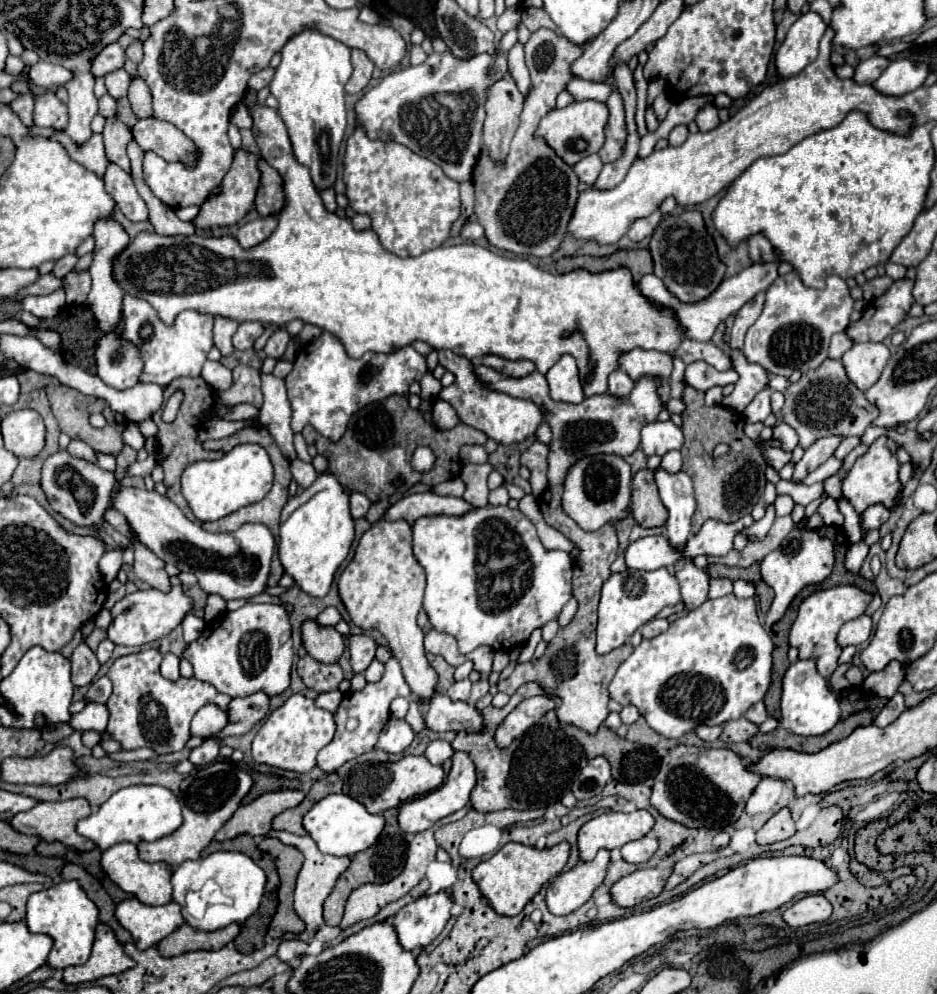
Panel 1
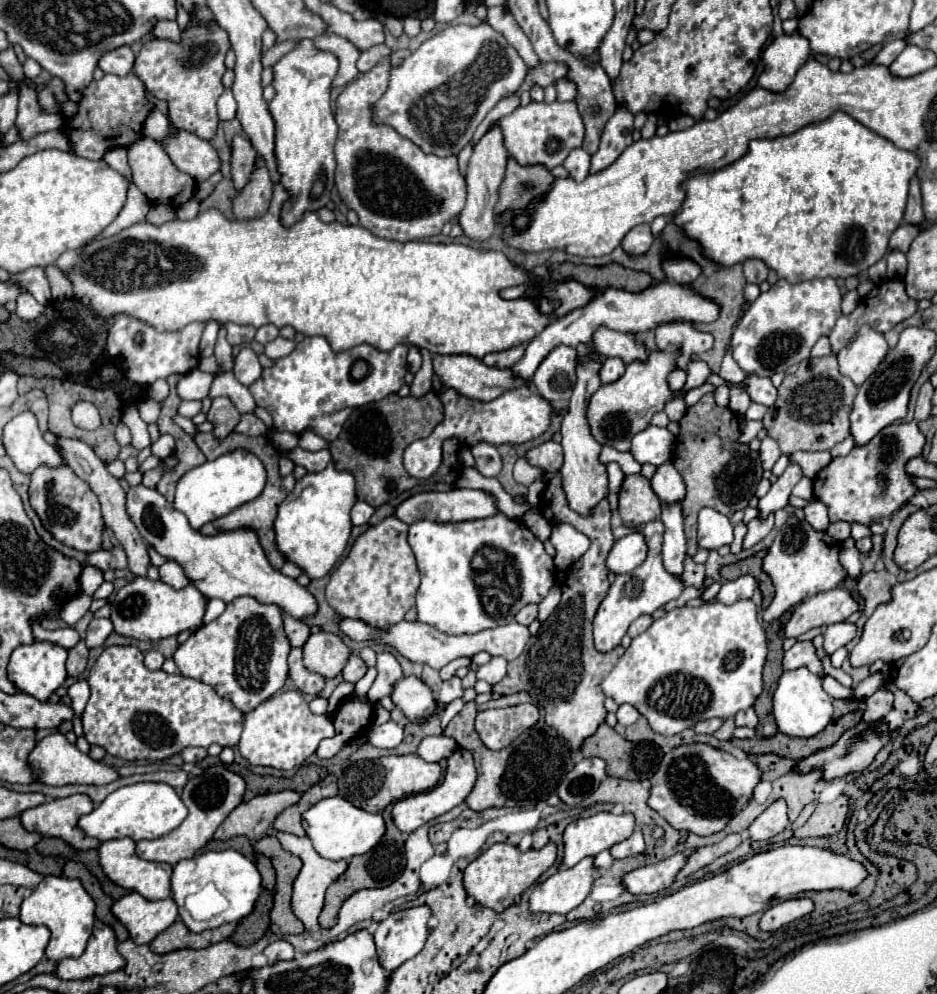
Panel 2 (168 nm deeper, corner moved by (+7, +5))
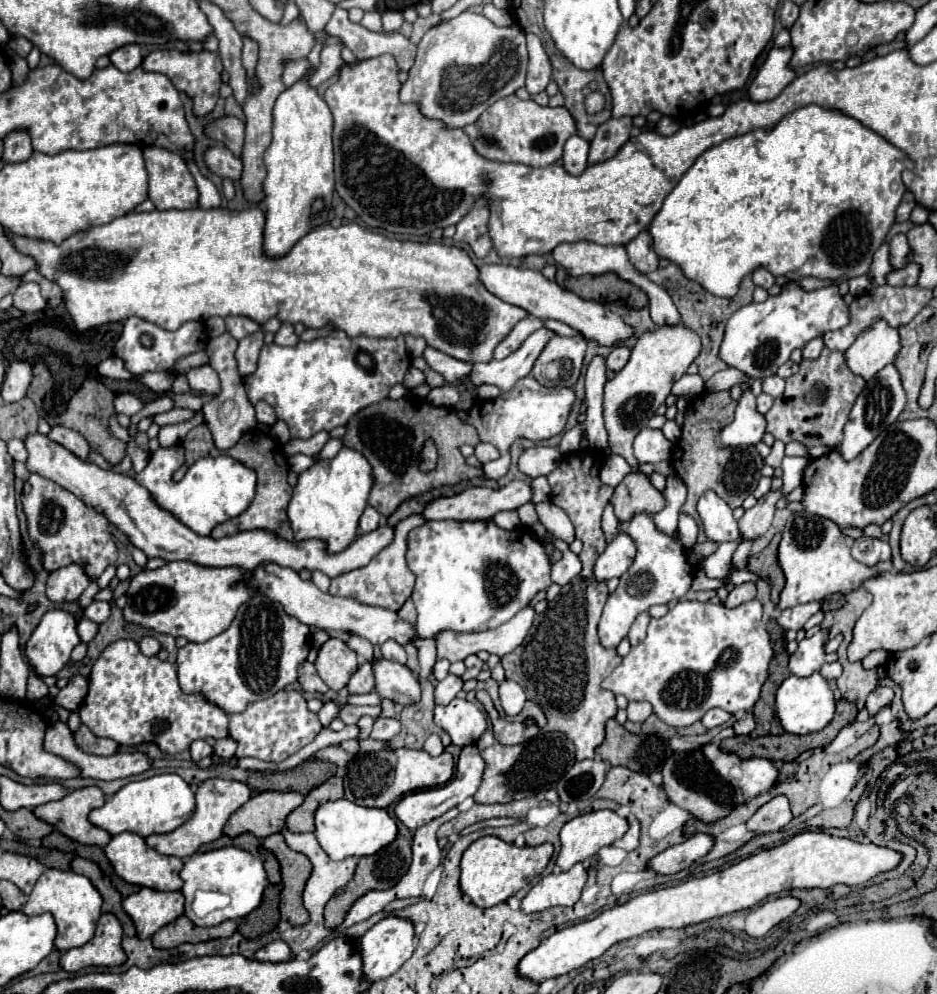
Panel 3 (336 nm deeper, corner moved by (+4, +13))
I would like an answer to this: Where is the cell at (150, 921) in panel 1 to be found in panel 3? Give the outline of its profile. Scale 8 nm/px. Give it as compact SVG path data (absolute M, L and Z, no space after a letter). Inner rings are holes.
M141 889L123 899L123 909L133 919L139 939L149 939L159 927L175 921L183 915L183 893L181 891L153 891Z

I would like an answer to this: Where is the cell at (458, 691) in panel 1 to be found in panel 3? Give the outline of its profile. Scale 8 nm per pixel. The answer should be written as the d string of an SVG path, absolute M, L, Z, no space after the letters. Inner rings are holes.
M447 675L443 681L439 681L439 685L435 687L435 701L441 705L447 705L451 699L457 697L457 693L461 691L463 681L457 675Z

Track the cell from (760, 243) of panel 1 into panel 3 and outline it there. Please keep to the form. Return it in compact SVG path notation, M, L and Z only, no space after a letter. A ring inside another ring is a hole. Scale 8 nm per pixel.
M763 267L755 269L755 271L751 273L751 277L753 277L753 281L755 281L759 287L765 287L765 289L769 289L769 287L775 283L775 277L773 277L767 269L763 269Z

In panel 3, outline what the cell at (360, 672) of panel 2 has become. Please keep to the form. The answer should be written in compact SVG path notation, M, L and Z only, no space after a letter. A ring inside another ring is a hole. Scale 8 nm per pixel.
M363 661L357 671L351 675L349 685L347 685L349 693L367 693L373 689L373 669L371 669L371 661Z

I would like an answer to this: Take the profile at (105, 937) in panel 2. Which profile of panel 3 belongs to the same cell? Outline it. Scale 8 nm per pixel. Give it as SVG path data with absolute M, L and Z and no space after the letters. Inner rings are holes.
M103 913L97 923L95 937L83 947L65 951L61 955L61 967L69 973L75 973L93 965L101 967L123 965L127 961L127 955L121 947L121 937L123 931L117 917L111 913Z

